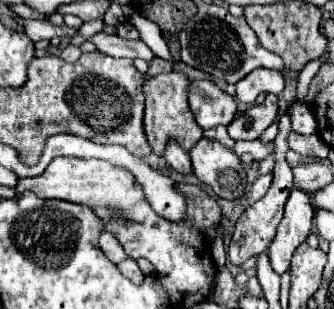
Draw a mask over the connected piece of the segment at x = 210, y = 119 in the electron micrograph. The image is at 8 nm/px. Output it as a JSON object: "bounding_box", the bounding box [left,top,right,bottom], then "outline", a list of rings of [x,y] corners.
{"bounding_box":[189,80,237,130],"outline":[[[193,80],[191,82],[189,106],[193,110],[195,122],[203,130],[209,130],[219,124],[229,126],[237,112],[235,98],[227,96],[217,84],[213,84],[209,80]]]}

